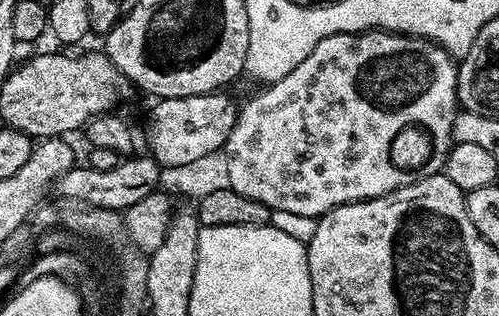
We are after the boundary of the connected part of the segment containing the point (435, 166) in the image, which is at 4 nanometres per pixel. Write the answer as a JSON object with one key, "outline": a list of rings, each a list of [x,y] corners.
{"outline":[[[373,30],[330,34],[330,38],[322,38],[322,42],[318,42],[318,46],[314,46],[314,50],[310,50],[310,54],[302,58],[302,62],[298,62],[298,66],[294,66],[294,70],[290,70],[286,78],[275,80],[273,84],[267,85],[260,90],[264,92],[258,93],[245,108],[243,105],[239,109],[234,130],[222,149],[229,162],[229,188],[238,194],[246,194],[246,198],[254,198],[254,202],[262,202],[267,208],[272,209],[273,213],[289,212],[292,216],[319,218],[343,204],[385,196],[408,184],[417,184],[426,176],[437,175],[443,169],[448,151],[454,143],[452,127],[458,111],[457,71],[457,61],[452,59],[448,51],[432,40],[422,39],[421,36],[402,36],[399,32]]]}

